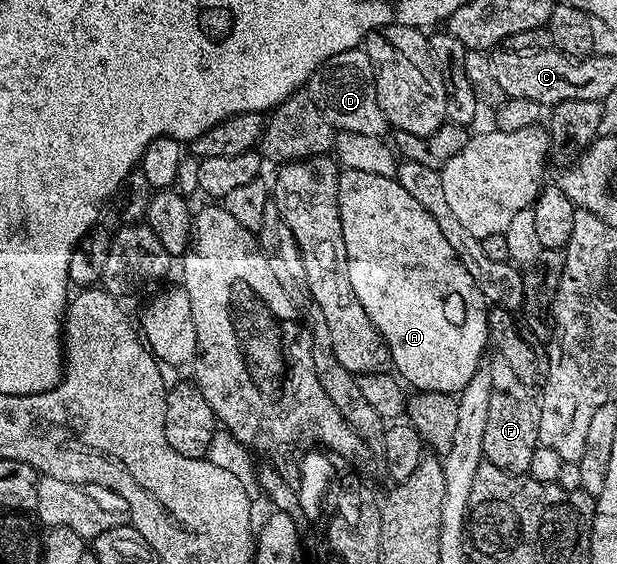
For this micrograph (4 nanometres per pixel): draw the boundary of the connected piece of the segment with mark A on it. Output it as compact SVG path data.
M343 170L338 177L338 208L340 209L340 225L344 233L346 260L348 261L348 281L352 281L352 293L360 296L364 305L364 313L368 313L368 321L372 321L372 325L376 325L376 329L382 335L382 340L388 345L393 370L411 388L414 386L414 389L418 391L444 391L447 393L462 391L464 385L468 385L468 381L472 381L472 373L476 373L476 369L483 362L482 350L487 350L490 341L488 321L486 320L488 304L479 289L476 289L475 282L469 278L468 270L464 269L460 258L448 245L447 238L440 233L440 228L433 220L432 214L428 213L427 209L424 209L415 198L404 190L397 178L379 178L375 173L349 170Z

